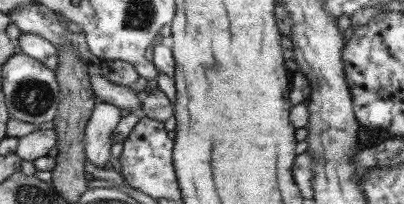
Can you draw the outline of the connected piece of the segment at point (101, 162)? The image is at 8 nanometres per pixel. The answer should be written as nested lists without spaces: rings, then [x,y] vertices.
[[[98,102],[86,130],[88,162],[104,168],[111,156],[112,131],[122,119],[121,109],[113,104]]]

